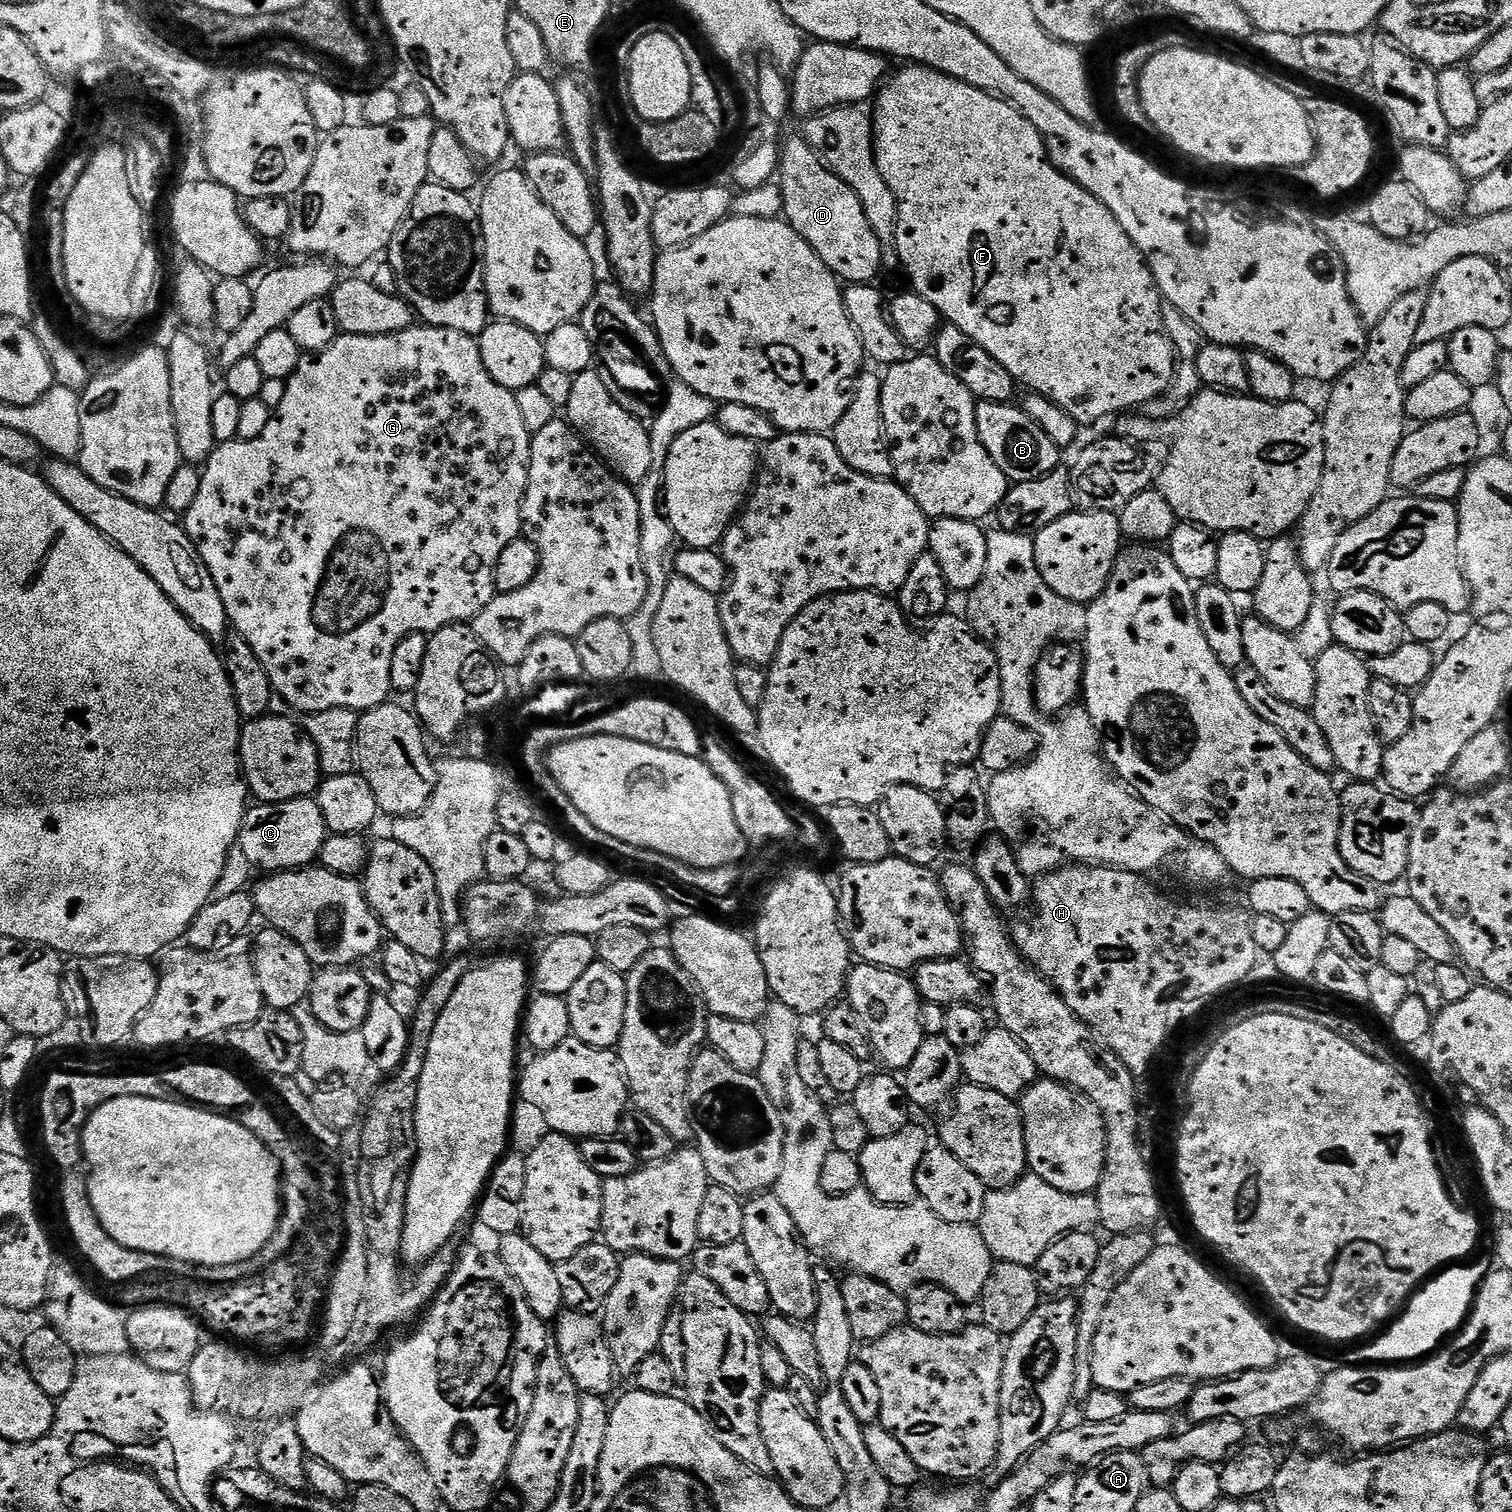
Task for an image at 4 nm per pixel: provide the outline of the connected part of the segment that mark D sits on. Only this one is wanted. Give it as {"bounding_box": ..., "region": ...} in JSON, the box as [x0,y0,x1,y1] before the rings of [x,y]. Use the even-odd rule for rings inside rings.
{"bounding_box":[779,135,883,284],"region":[[[801,135],[781,143],[779,180],[785,221],[822,258],[837,279],[846,284],[875,281],[883,267],[883,252],[858,196],[828,169]]]}

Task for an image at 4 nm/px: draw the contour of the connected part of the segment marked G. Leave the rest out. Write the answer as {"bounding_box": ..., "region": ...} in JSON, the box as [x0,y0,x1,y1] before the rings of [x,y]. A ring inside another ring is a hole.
{"bounding_box":[182,326,533,714],"region":[[[413,326],[401,332],[382,334],[381,336],[341,334],[326,350],[305,355],[294,370],[292,377],[285,383],[282,406],[278,406],[273,411],[266,430],[262,430],[262,434],[258,434],[258,438],[253,440],[235,439],[225,444],[217,444],[216,449],[210,454],[208,463],[203,465],[200,473],[198,498],[194,498],[194,506],[190,506],[190,510],[183,513],[182,523],[190,542],[194,542],[206,570],[210,570],[210,578],[214,578],[214,586],[218,586],[222,606],[226,606],[229,625],[239,636],[246,638],[246,642],[250,642],[250,650],[254,650],[254,654],[258,654],[258,662],[262,662],[262,666],[270,678],[273,693],[282,697],[289,709],[296,711],[297,708],[300,714],[311,714],[335,708],[348,708],[352,712],[363,714],[371,708],[377,708],[379,704],[389,703],[390,697],[393,695],[390,682],[390,658],[394,658],[394,646],[398,646],[398,642],[402,642],[402,638],[415,632],[431,634],[451,624],[471,622],[498,595],[494,586],[494,566],[498,564],[498,554],[502,554],[502,550],[506,550],[506,546],[510,546],[510,542],[517,540],[522,532],[520,519],[522,518],[522,502],[528,485],[528,463],[530,462],[532,438],[533,433],[526,430],[526,421],[523,420],[522,413],[518,410],[516,393],[510,391],[506,386],[498,386],[498,382],[494,382],[494,378],[490,378],[490,374],[486,370],[486,362],[482,362],[477,337],[467,336],[458,330],[449,328]]]}

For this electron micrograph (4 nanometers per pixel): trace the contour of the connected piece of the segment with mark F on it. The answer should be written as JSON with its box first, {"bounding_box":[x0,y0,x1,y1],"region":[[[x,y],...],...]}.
{"bounding_box":[871,63,1177,426],"region":[[[909,63],[901,72],[893,71],[880,85],[875,97],[876,109],[871,109],[872,149],[882,174],[884,184],[896,199],[896,259],[908,275],[911,291],[918,293],[930,306],[938,309],[947,323],[958,326],[986,354],[998,358],[1006,370],[1016,379],[1017,385],[1024,384],[1029,393],[1045,396],[1076,420],[1080,426],[1096,424],[1107,416],[1119,417],[1129,410],[1139,409],[1151,400],[1157,400],[1168,391],[1175,376],[1177,355],[1170,338],[1164,332],[1162,297],[1152,277],[1143,252],[1130,242],[1126,230],[1118,226],[1118,218],[1094,198],[1078,182],[1057,170],[1048,158],[1048,151],[1042,142],[1042,134],[1030,126],[1026,117],[1012,104],[991,96],[958,78],[950,78],[923,64]]]}

